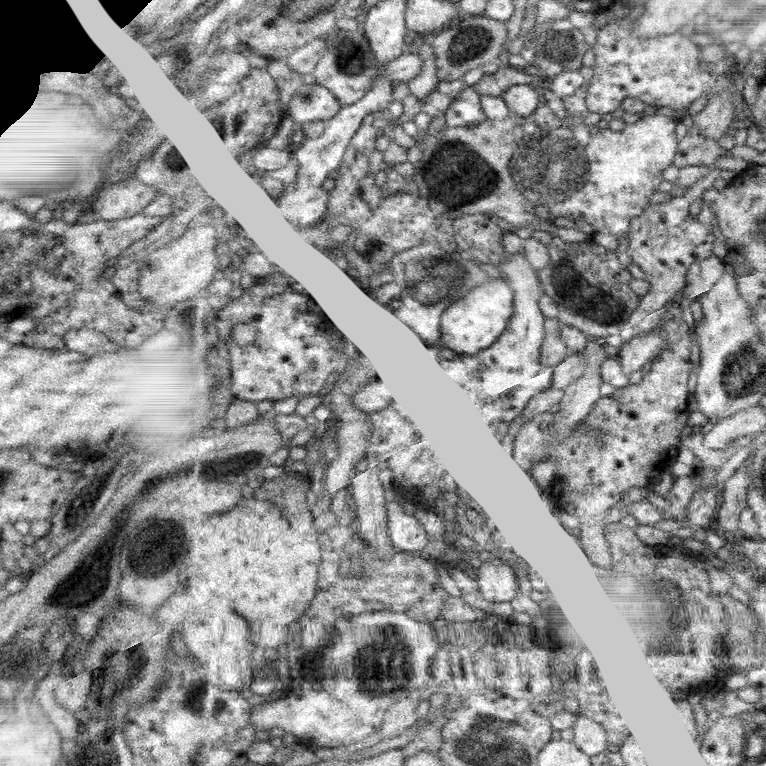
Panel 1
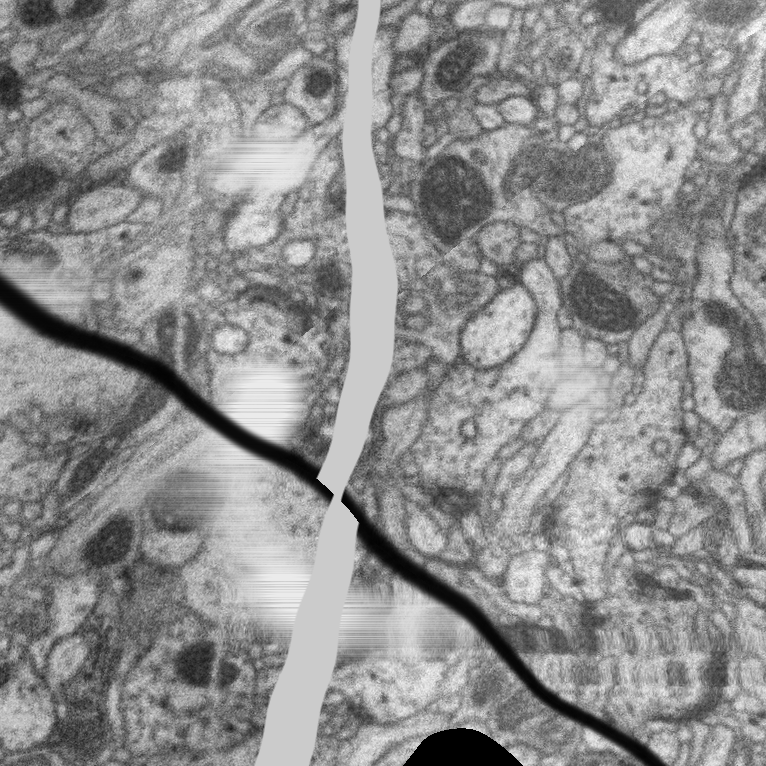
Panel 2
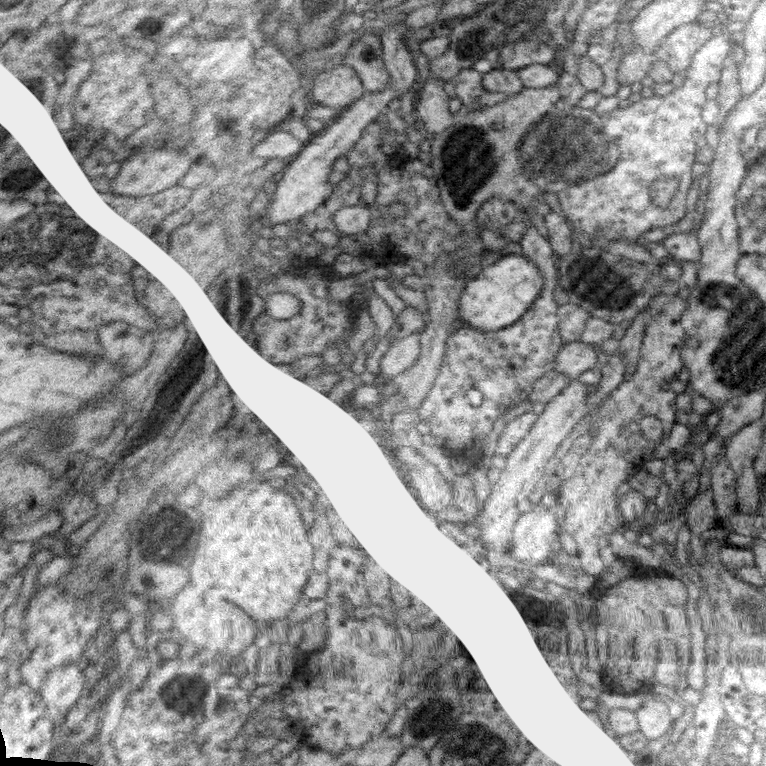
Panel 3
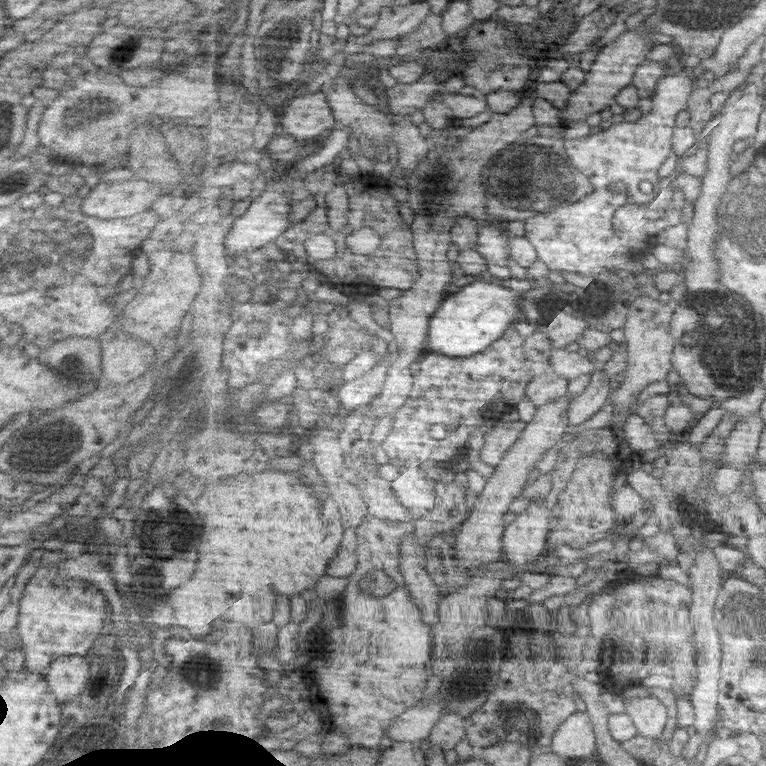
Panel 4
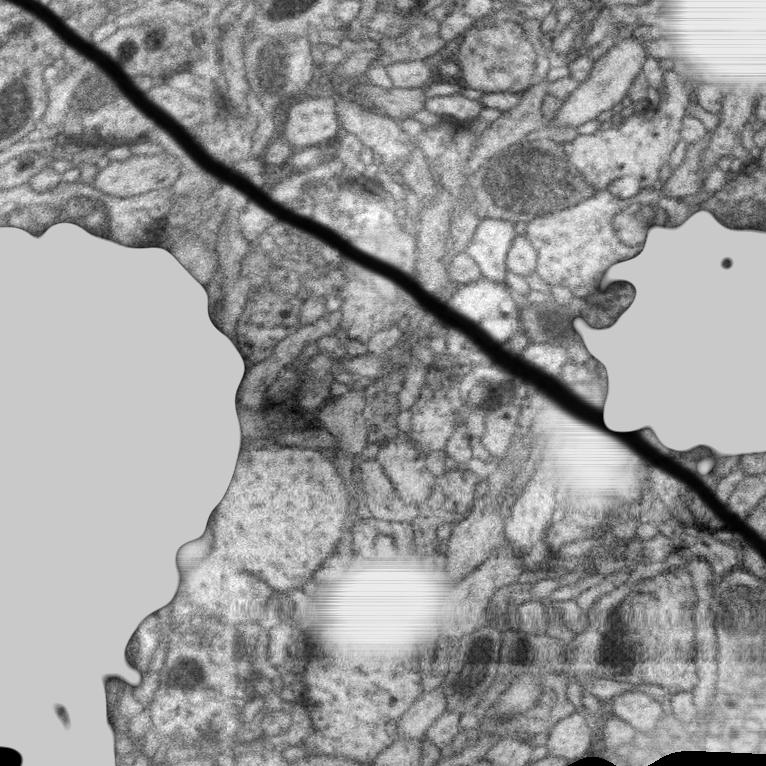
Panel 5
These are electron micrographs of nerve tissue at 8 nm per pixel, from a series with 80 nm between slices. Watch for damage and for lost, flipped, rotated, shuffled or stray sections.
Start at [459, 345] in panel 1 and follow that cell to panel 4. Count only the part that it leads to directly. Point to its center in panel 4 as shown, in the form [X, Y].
[480, 315]

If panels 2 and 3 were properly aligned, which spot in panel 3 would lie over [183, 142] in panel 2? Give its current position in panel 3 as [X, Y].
[237, 105]

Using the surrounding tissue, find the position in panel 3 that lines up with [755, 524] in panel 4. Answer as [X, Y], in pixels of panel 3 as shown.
[756, 524]

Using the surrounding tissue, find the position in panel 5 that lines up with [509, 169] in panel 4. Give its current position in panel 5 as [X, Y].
[510, 172]

